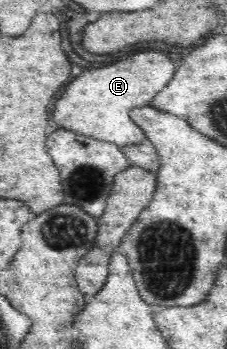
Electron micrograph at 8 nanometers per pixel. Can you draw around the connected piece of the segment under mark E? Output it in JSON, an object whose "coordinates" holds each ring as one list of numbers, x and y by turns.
{"coordinates":[[151,50,133,53,133,56,113,66,85,70,65,88,63,96,55,102,53,120,67,130,105,140,121,148,128,144,145,142,148,139,145,131,135,124,130,112,134,108,149,105,157,92,169,84,175,70,177,66,167,54]]}

